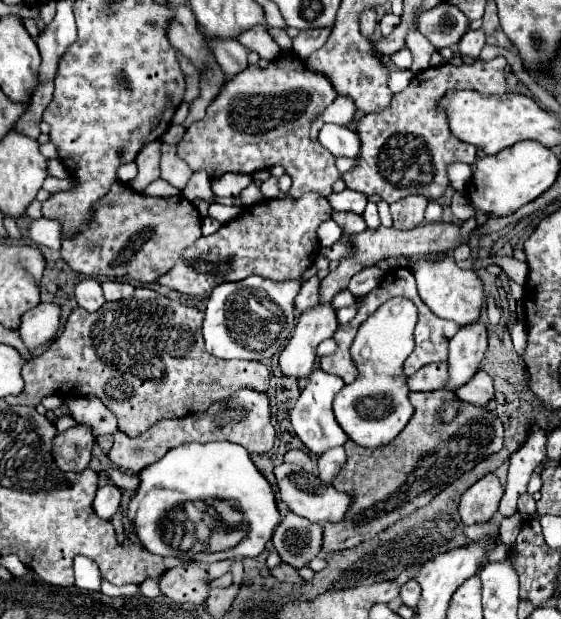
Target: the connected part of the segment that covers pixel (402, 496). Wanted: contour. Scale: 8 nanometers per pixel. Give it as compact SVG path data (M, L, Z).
M444 389L430 393L410 393L414 415L394 441L376 449L360 447L354 441L344 445L346 463L334 477L332 485L340 491L354 491L354 499L344 521L336 525L324 525L320 557L356 547L362 541L376 537L382 529L394 525L400 517L420 509L422 505L428 505L428 501L432 501L442 489L452 485L466 471L474 469L476 463L502 449L502 423L496 413L490 413L484 407L462 403L458 417L440 427L440 421L434 421L434 413L444 401L452 399L452 393Z

